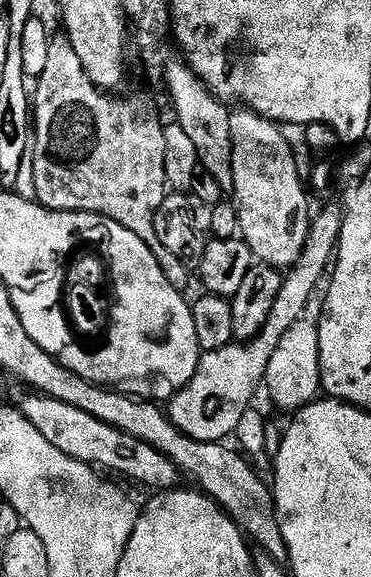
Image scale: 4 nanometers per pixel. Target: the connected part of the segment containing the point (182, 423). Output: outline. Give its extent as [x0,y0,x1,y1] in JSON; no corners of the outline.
[167,211,342,443]

